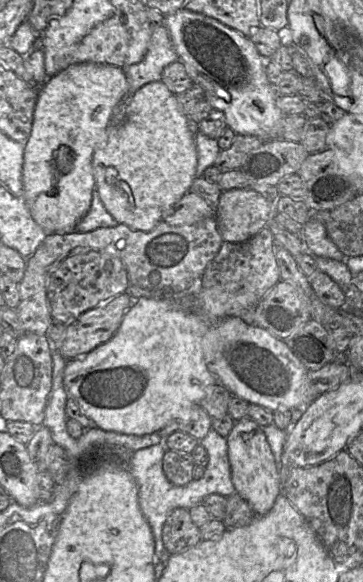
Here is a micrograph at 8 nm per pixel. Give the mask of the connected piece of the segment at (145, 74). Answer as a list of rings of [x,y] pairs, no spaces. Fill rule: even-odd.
[[[164,25],[153,26],[148,50],[142,61],[122,68],[128,82],[128,94],[120,102],[127,104],[129,97],[142,86],[160,81],[163,69],[178,60],[170,34]]]

